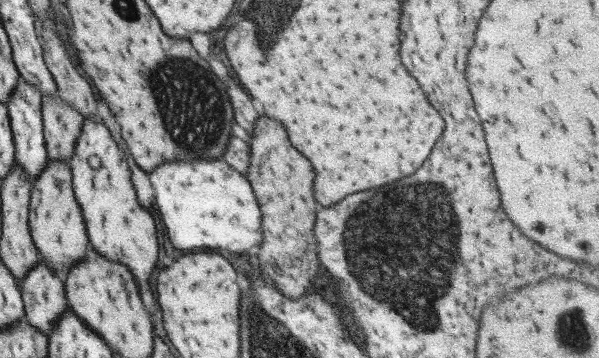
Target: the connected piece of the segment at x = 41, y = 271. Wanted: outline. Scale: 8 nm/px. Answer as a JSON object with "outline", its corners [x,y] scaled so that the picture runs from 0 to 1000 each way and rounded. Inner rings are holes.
{"outline":[[[72,729],[32,791],[42,888],[80,941],[112,869],[109,796]]]}

